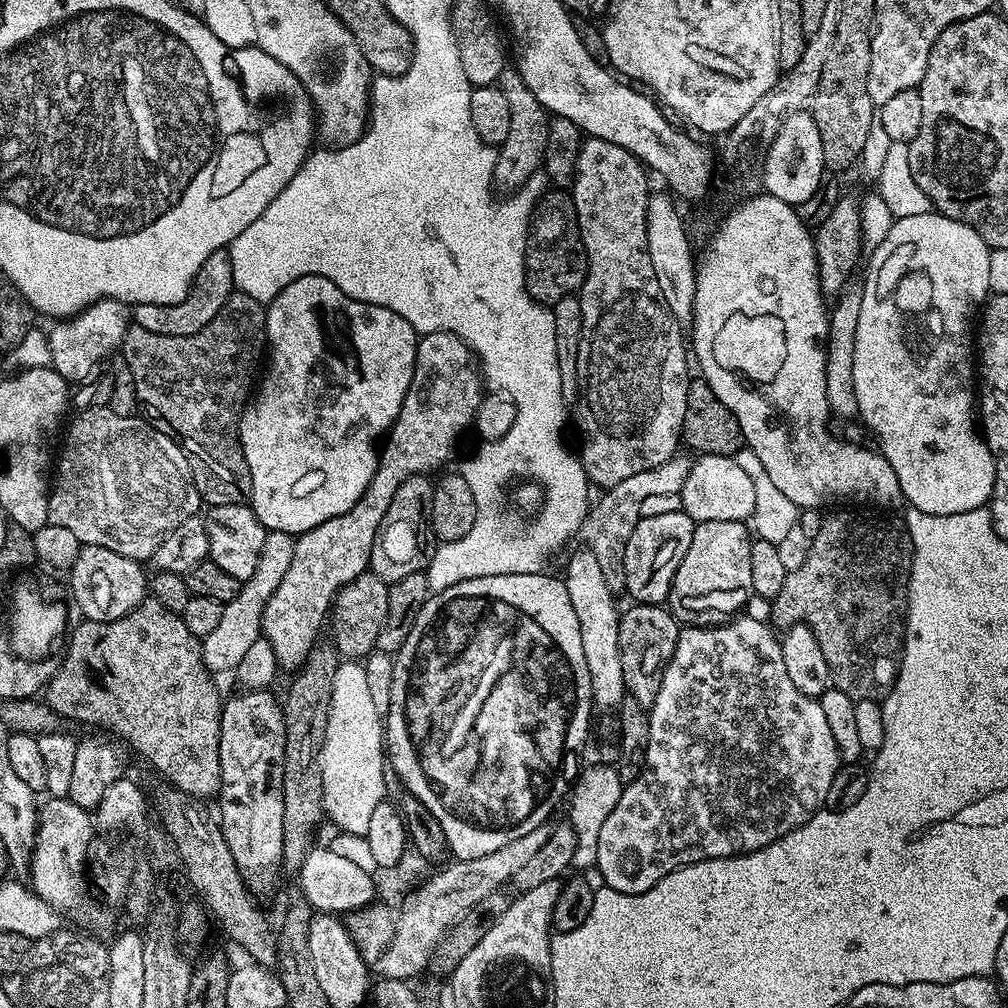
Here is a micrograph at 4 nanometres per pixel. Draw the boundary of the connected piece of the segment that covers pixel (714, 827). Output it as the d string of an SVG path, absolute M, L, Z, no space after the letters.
M740 614L727 622L717 623L720 624L717 628L684 626L680 629L680 637L672 660L664 671L658 698L653 702L648 713L650 742L646 750L644 768L637 780L623 785L622 791L616 796L617 805L607 815L606 822L598 833L595 871L600 871L600 876L604 879L603 883L607 887L618 890L623 896L641 896L646 890L650 890L650 886L666 878L666 874L687 864L697 864L714 858L744 856L748 852L762 850L778 838L802 826L815 812L825 807L830 794L830 784L834 782L834 774L842 766L840 751L834 742L834 734L830 734L826 714L822 711L817 697L802 694L802 690L798 690L798 686L790 682L790 674L786 674L786 662L782 662L780 640L775 636L777 633L767 623L764 625L762 621L744 615Z

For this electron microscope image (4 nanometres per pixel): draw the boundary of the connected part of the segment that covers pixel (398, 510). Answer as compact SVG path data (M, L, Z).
M427 475L406 478L406 482L398 486L398 494L394 494L390 510L386 510L386 518L382 518L374 538L370 570L389 586L410 574L425 571L431 561L434 549L431 518L433 487L433 481Z

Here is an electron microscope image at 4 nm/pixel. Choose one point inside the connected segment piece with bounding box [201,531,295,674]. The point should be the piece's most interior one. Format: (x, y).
(240, 626)

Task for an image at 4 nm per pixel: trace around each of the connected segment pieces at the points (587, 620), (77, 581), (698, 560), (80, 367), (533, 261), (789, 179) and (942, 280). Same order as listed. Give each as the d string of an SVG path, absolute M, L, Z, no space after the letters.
M581 550L573 554L572 558L568 562L568 569L562 572L562 579L565 586L568 588L570 594L570 602L574 602L574 614L578 614L578 626L582 630L582 650L586 653L586 668L590 670L590 682L592 683L592 703L597 709L600 708L612 708L612 710L619 709L620 705L624 702L626 695L626 689L624 686L624 679L622 678L622 658L620 657L620 617L621 613L616 612L616 600L617 597L610 590L610 586L606 582L606 574L602 572L602 566L598 562L598 558L590 551Z
M83 545L70 570L72 600L81 617L94 622L114 622L130 614L130 610L138 607L150 592L150 576L144 573L144 568L141 561L114 554L114 550L106 550L106 546Z
M745 521L697 523L690 550L686 550L686 558L682 558L678 574L674 574L672 589L667 598L670 611L677 621L691 621L688 620L691 616L728 618L743 609L740 607L747 602L748 596L753 595L750 582L752 542L753 537Z
M95 300L89 308L83 308L76 316L69 316L61 319L52 329L47 329L47 337L50 348L51 368L59 376L69 382L85 380L94 370L94 366L105 363L123 345L128 329L133 327L132 308L123 304L121 300Z
M560 190L552 191L556 192L541 195L535 205L524 259L528 292L545 306L579 293L588 277L588 251L584 249L572 197L565 193L563 196Z
M800 111L785 116L782 126L777 128L777 136L773 138L767 158L764 159L763 187L767 195L778 198L782 202L799 206L818 191L825 183L826 169L822 158L822 134L818 134L818 122L814 122L811 111Z
M933 210L926 214L914 214L913 216L901 216L892 225L892 229L888 234L887 243L900 244L884 261L880 264L880 269L876 272L876 277L869 282L868 286L863 287L863 298L861 300L861 310L858 317L857 334L854 336L853 352L851 354L851 371L850 378L852 378L852 388L857 394L857 408L858 416L863 425L868 429L869 433L875 438L880 445L878 451L880 455L885 456L888 460L888 467L896 476L896 486L901 497L904 496L909 501L907 502L911 507L916 508L921 514L962 514L966 510L974 510L975 508L983 508L991 501L992 491L994 490L994 482L996 481L996 457L992 455L988 449L988 441L984 439L981 429L978 427L978 392L974 387L974 317L981 311L982 305L989 299L992 287L990 286L990 254L992 249L988 247L988 243L980 237L975 230L970 226L966 226L962 222L958 222L949 216L941 216L939 212Z

